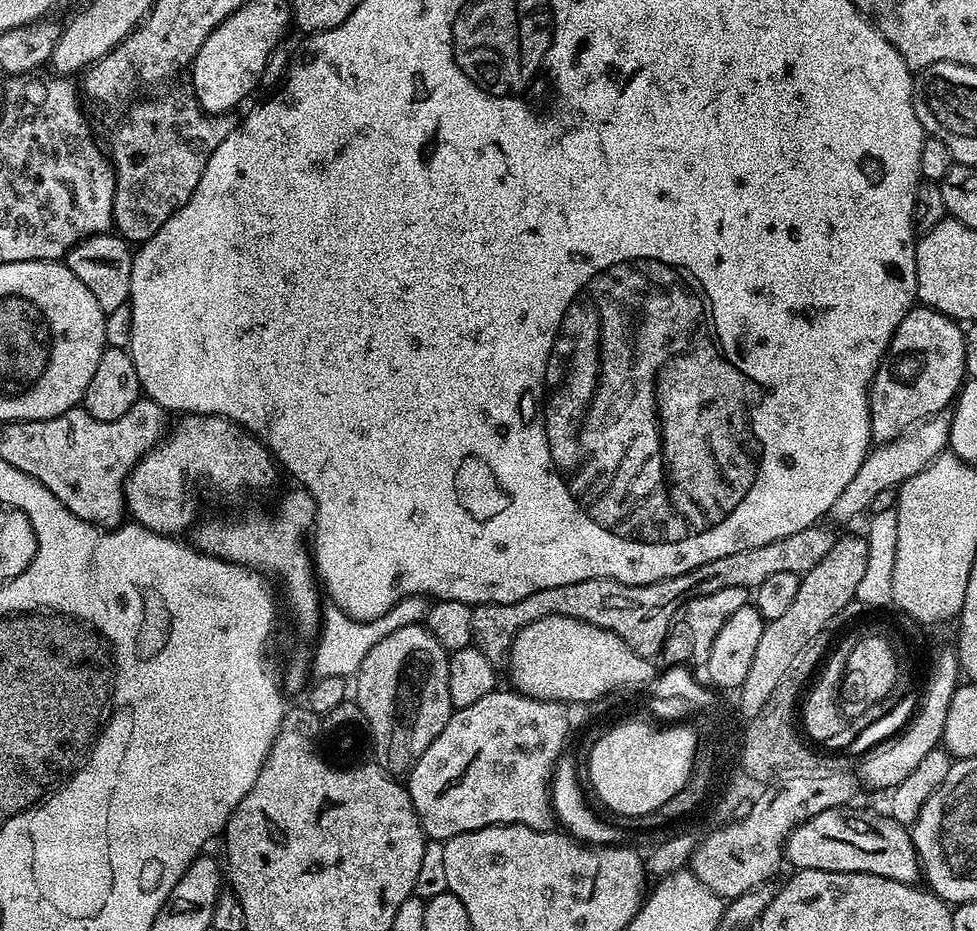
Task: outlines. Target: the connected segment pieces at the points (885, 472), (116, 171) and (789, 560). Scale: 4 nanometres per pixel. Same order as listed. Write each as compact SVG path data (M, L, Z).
M937 414L920 421L915 428L909 428L898 438L873 447L867 458L858 466L858 474L850 478L846 490L838 494L838 502L834 502L830 516L836 520L852 520L855 516L865 515L877 493L891 488L899 489L914 474L918 474L926 466L930 466L948 448L951 419L947 415Z
M188 98L185 104L180 105L171 104L168 100L134 104L127 109L128 128L118 129L116 137L112 140L110 163L112 173L116 176L112 223L123 240L139 246L154 234L158 234L161 226L179 208L186 206L186 202L190 202L194 190L198 190L202 170L206 170L206 162L210 162L210 154L214 154L214 150L218 150L218 146L226 142L226 138L238 126L238 120L232 114L213 114L204 111L195 98Z
M813 526L798 534L786 534L786 538L778 538L766 546L754 546L746 550L738 550L738 554L726 554L726 558L714 558L714 562L706 562L686 574L678 574L674 578L666 578L653 584L619 584L613 580L587 580L574 582L570 586L550 586L546 590L538 590L530 594L530 598L522 598L518 602L509 604L478 604L472 609L472 639L475 647L480 648L482 654L486 654L486 658L494 662L504 662L507 661L508 653L512 650L514 638L526 626L530 626L530 622L547 616L569 616L618 634L618 638L622 638L622 642L626 642L630 650L634 650L640 656L652 658L655 657L655 652L657 655L663 649L668 627L676 611L695 596L714 594L714 590L726 590L726 586L742 586L754 590L762 586L765 578L770 578L774 574L789 573L803 576L805 572L818 566L818 562L822 562L822 558L830 552L830 546L834 546L834 542L838 539L837 533L820 527Z

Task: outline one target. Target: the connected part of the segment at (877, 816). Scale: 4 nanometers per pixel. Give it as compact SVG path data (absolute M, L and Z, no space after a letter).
M845 806L822 810L806 822L796 825L788 835L782 849L782 856L793 865L793 869L809 868L810 870L830 870L831 872L861 872L890 878L894 882L915 885L921 879L920 860L916 857L911 833L905 825L892 819L891 815L880 812L867 812L857 806Z

